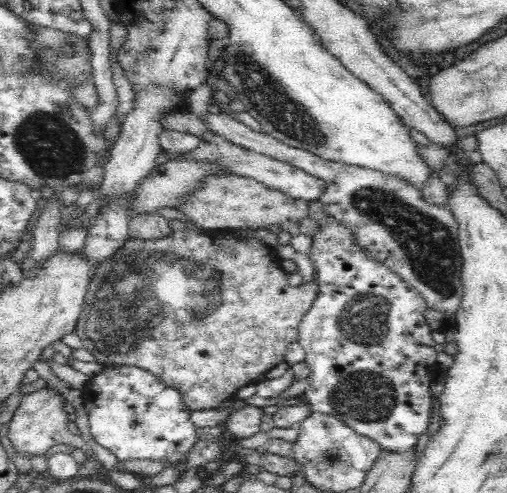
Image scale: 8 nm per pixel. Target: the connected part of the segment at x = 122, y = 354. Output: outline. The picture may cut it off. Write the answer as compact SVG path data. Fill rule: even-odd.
M176 229L173 234L161 240L131 240L125 242L123 248L117 250L109 262L95 270L90 278L90 284L85 294L83 312L79 316L77 331L74 334L82 342L82 349L89 352L98 364L104 366L137 366L153 374L157 381L165 387L176 389L183 398L183 405L189 410L213 410L223 402L234 399L240 388L254 384L260 375L265 375L269 370L286 362L287 348L298 342L301 322L315 298L319 296L319 283L302 283L292 287L287 283L288 275L278 265L278 256L275 249L263 244L255 237L253 230L238 229L233 231L197 231L189 229Z

